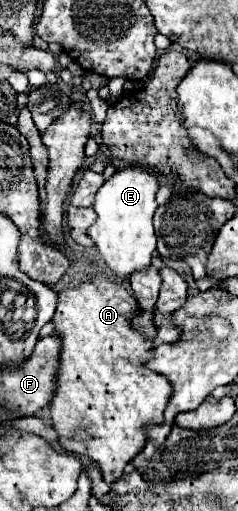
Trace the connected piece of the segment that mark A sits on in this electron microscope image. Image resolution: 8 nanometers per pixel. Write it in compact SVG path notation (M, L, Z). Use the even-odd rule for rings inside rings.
M90 264L90 270L92 270L92 278L90 278L90 280L82 282L80 286L66 288L66 290L58 292L58 302L56 312L54 312L54 318L52 318L52 324L54 324L54 332L56 332L58 338L60 338L60 362L58 362L58 370L56 370L56 390L54 390L54 396L52 396L52 400L50 400L50 418L52 418L54 428L56 428L56 432L58 432L58 442L60 442L60 446L62 446L66 452L82 454L82 456L88 456L90 460L94 460L96 466L100 468L104 480L106 480L108 484L112 484L114 480L120 478L124 466L144 448L146 438L144 438L142 426L148 424L148 422L162 422L162 412L164 412L166 402L168 402L168 398L170 398L170 382L168 382L164 376L158 376L158 374L154 374L152 370L148 370L148 368L144 366L144 360L148 360L148 358L152 356L152 342L146 340L144 336L140 336L140 334L130 326L130 318L132 318L132 314L138 310L138 304L136 304L134 296L132 296L120 282L113 282L101 273L102 270L100 270L98 264ZM80 426L86 426L86 428L90 430L90 434L92 434L90 440L86 440L86 442L74 442L74 440L72 440L72 432L74 432L76 428L80 428Z

